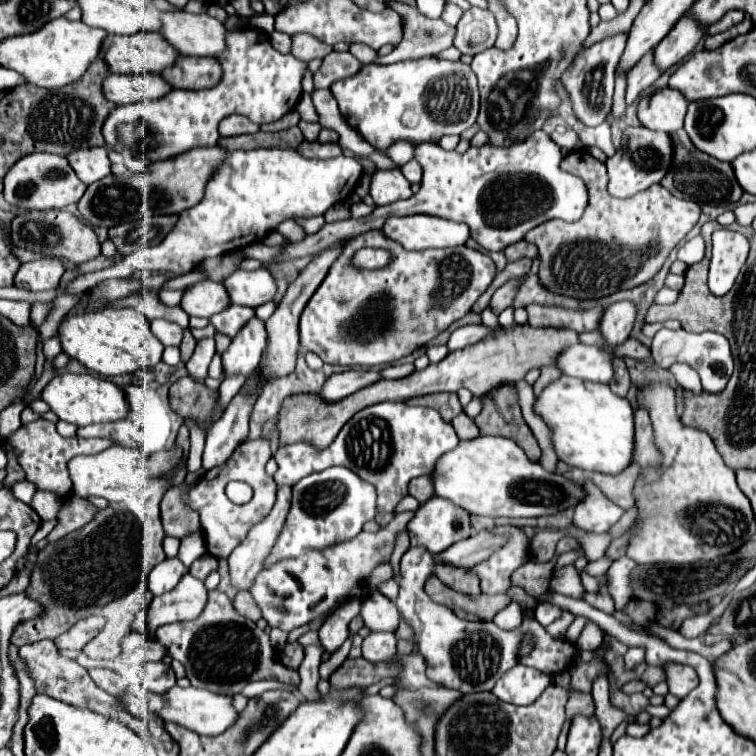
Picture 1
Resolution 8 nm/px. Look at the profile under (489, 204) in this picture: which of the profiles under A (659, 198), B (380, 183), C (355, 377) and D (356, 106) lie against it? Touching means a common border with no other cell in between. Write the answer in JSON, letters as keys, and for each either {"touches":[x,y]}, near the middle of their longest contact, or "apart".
{"A":{"touches":[563,219]},"B":{"touches":[393,201]},"C":"apart","D":{"touches":[426,142]}}

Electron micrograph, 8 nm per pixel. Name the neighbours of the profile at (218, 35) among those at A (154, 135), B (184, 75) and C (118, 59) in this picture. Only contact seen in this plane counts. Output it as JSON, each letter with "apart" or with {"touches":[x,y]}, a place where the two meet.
{"A":{"touches":[226,46]},"B":{"touches":[198,56]},"C":{"touches":[170,43]}}

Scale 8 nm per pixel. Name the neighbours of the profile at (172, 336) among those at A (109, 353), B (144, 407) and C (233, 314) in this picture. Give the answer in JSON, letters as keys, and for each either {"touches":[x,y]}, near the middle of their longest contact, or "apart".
{"A":{"touches":[155,335]},"B":"apart","C":"apart"}

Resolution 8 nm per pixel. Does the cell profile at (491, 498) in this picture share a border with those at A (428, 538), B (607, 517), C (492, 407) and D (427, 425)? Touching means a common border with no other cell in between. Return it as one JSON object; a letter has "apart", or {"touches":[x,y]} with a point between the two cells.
{"A":{"touches":[454,503]},"B":{"touches":[585,498]},"C":{"touches":[515,444]},"D":{"touches":[442,455]}}

